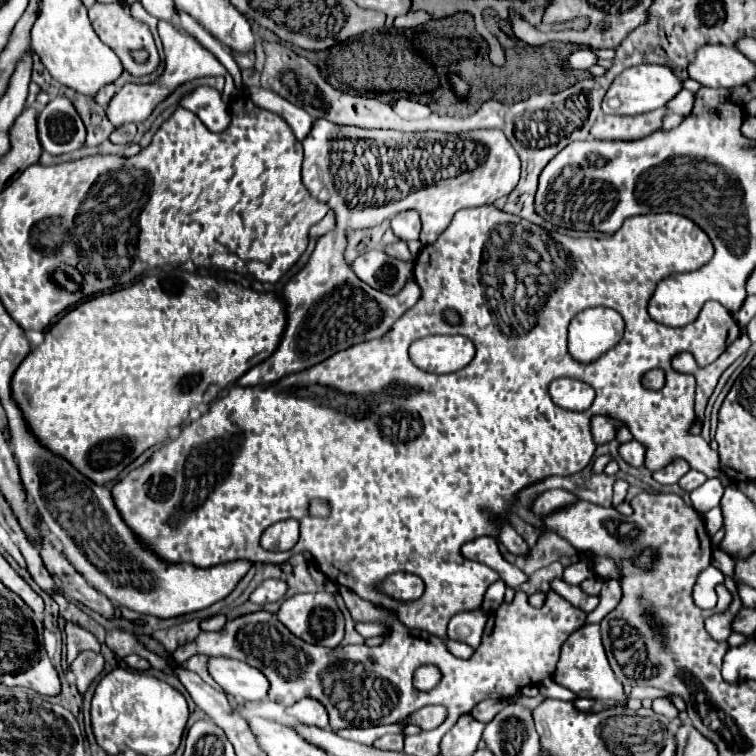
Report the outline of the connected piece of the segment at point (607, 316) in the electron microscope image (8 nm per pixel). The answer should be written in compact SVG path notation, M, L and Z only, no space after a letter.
M587 308L569 326L569 352L579 362L593 362L623 338L623 318L611 308Z

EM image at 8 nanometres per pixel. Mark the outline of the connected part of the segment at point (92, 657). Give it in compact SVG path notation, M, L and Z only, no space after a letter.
M85 650L85 652L81 652L73 660L71 672L77 678L77 690L79 690L79 694L85 694L87 692L89 684L101 674L101 670L103 670L103 656L99 652Z

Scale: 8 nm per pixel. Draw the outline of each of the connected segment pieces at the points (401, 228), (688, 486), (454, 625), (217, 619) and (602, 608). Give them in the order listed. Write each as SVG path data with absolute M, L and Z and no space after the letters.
M401 212L397 216L393 216L391 220L391 228L395 232L395 236L403 242L409 242L409 240L419 240L419 232L421 232L421 220L419 220L419 214L417 212Z
M689 470L689 472L679 480L679 486L681 486L685 492L693 492L693 490L699 488L705 480L707 480L705 474L701 474L701 472L697 472L697 470Z
M483 610L461 612L461 614L453 616L453 620L449 622L447 638L461 640L461 642L477 648L479 642L481 642L481 634L483 634L485 622L487 622L487 614Z
M215 614L215 616L207 618L207 620L203 620L199 626L201 626L201 630L221 630L221 626L223 626L225 622L227 622L225 614Z
M617 580L603 581L603 586L599 594L600 602L593 612L587 614L585 624L600 623L617 606L621 597L622 590Z

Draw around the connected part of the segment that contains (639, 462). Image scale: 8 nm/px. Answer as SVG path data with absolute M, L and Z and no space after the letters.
M631 440L627 444L621 444L619 454L631 466L643 466L643 462L645 462L645 446L641 442L637 442L637 440Z

